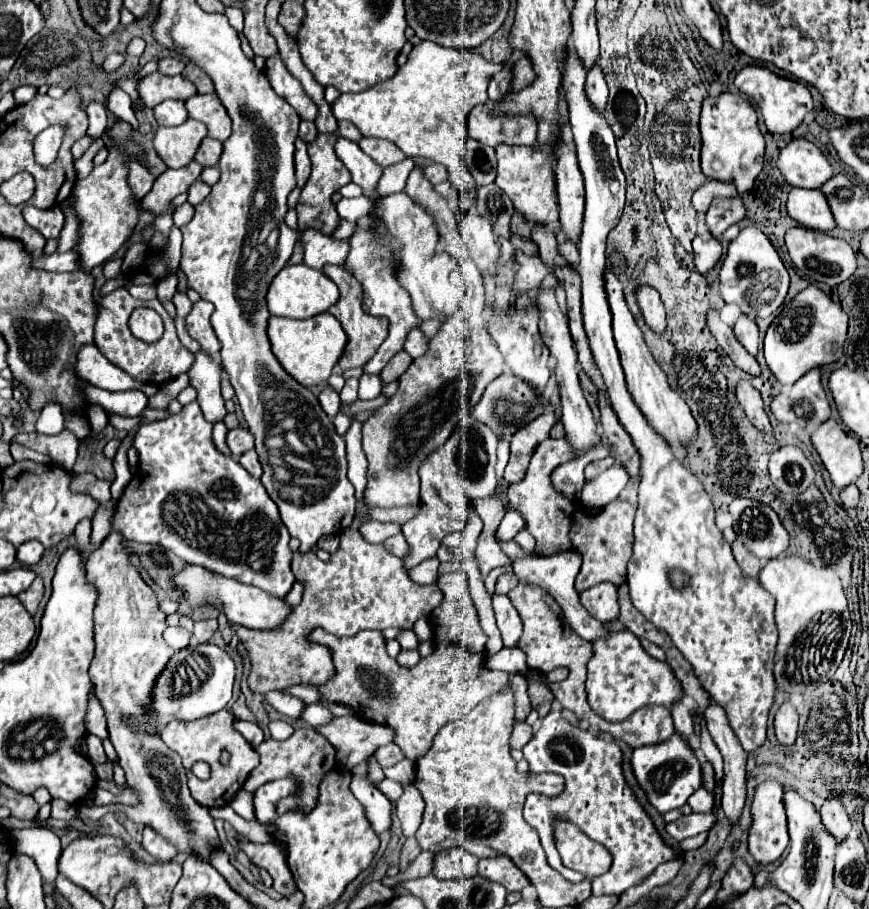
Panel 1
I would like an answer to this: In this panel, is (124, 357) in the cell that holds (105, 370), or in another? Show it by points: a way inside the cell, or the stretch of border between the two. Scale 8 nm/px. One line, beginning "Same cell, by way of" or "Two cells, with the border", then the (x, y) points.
Two cells, with the border (95, 344), (101, 350), (101, 353), (109, 358), (109, 361), (117, 364), (117, 367), (126, 371), (133, 379), (145, 383), (154, 383), (159, 387)

